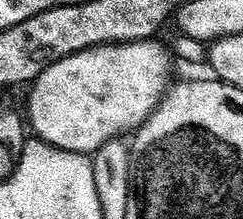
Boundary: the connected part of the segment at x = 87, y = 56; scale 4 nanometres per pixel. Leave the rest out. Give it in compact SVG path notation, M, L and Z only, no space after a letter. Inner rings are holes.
M153 39L148 40L137 40L132 44L101 44L98 48L84 49L82 52L72 54L68 58L64 58L60 62L50 64L38 75L38 79L34 81L32 87L29 89L30 92L30 120L28 116L28 124L32 129L34 127L33 135L44 141L45 144L51 144L56 146L60 150L68 150L69 152L81 152L83 154L93 154L102 148L109 142L109 140L117 140L123 134L131 128L131 130L137 129L142 123L151 116L155 110L158 109L159 104L162 103L168 89L171 87L172 79L170 80L170 60L172 56L169 51L166 52L161 48L160 45L154 44Z

